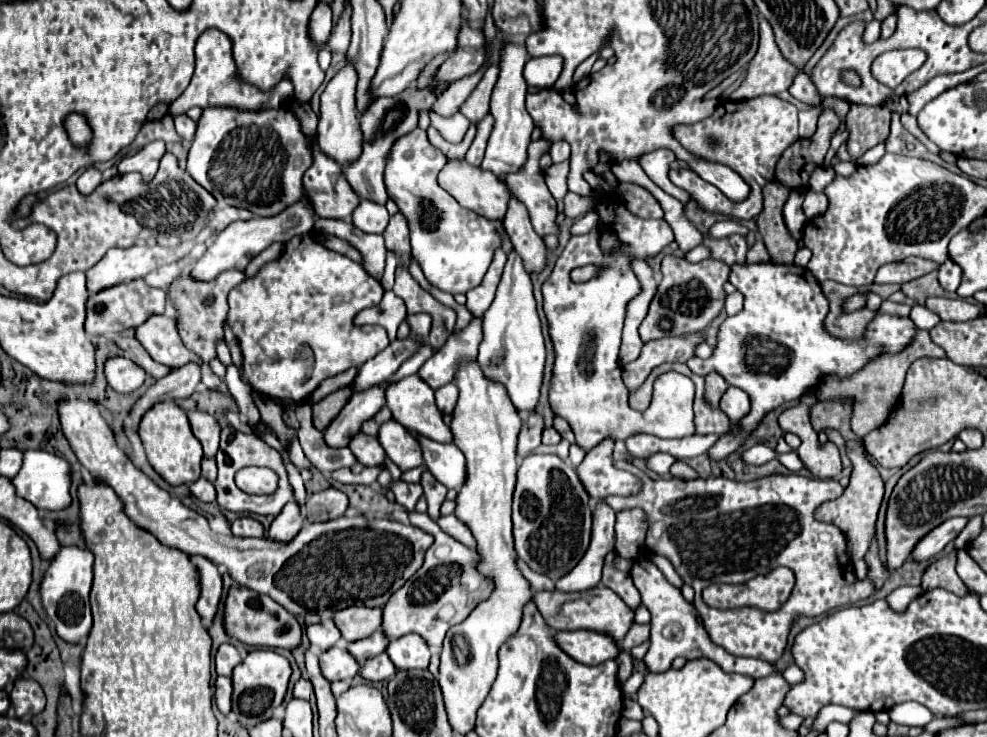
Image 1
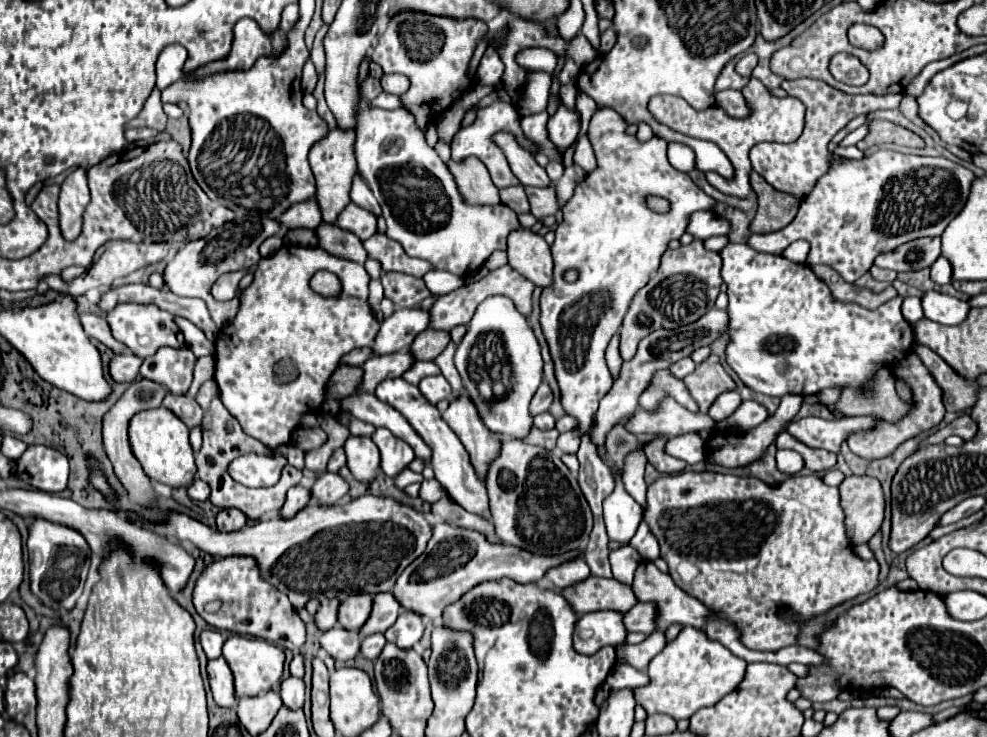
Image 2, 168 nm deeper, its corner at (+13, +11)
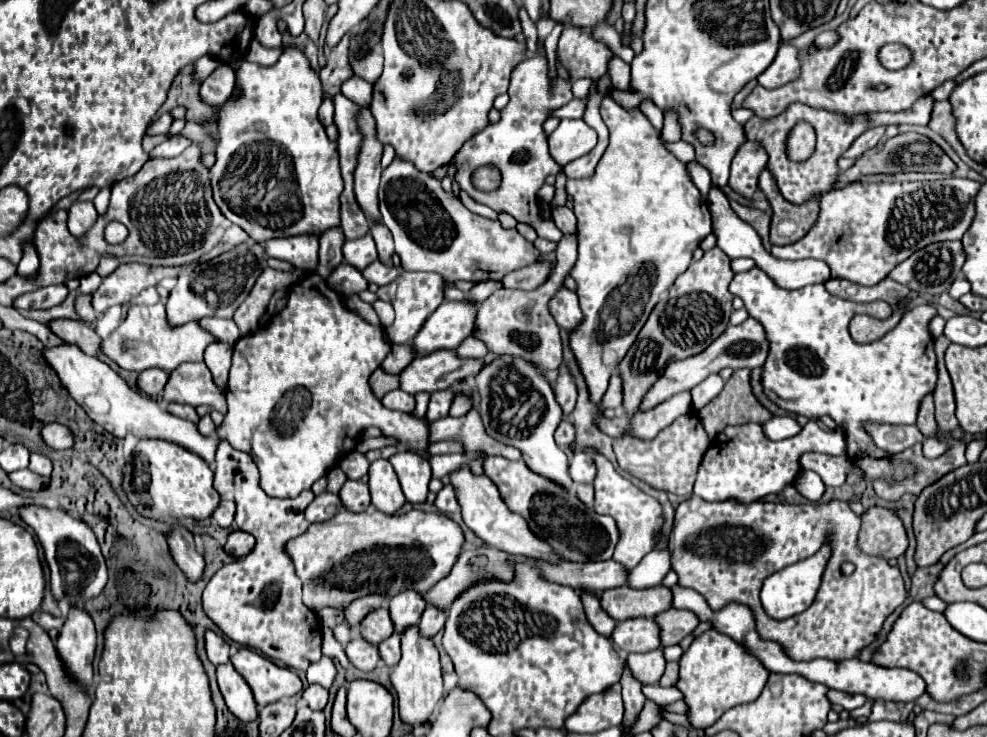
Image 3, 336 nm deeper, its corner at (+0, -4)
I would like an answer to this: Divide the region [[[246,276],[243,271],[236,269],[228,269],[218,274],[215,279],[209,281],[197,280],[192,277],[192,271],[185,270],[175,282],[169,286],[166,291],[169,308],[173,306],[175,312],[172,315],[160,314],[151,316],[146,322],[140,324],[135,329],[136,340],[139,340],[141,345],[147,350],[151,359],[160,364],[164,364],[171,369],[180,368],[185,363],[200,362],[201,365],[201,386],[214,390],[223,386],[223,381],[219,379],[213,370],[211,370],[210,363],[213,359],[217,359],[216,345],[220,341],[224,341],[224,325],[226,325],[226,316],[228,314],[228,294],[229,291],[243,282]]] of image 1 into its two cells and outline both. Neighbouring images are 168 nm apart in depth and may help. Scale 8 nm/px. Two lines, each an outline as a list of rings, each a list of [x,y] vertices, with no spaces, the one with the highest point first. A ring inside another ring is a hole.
[[[228,269],[218,274],[215,279],[209,281],[197,280],[192,277],[192,271],[185,270],[166,291],[169,308],[173,306],[178,334],[183,345],[186,345],[190,352],[194,352],[201,365],[201,386],[214,390],[223,386],[223,381],[219,379],[210,363],[217,359],[216,345],[224,341],[224,325],[228,314],[228,294],[229,291],[243,282],[246,276],[243,271]]]
[[[153,315],[134,329],[134,337],[151,355],[152,360],[171,369],[180,368],[185,363],[199,362],[198,356],[183,345],[173,315]]]

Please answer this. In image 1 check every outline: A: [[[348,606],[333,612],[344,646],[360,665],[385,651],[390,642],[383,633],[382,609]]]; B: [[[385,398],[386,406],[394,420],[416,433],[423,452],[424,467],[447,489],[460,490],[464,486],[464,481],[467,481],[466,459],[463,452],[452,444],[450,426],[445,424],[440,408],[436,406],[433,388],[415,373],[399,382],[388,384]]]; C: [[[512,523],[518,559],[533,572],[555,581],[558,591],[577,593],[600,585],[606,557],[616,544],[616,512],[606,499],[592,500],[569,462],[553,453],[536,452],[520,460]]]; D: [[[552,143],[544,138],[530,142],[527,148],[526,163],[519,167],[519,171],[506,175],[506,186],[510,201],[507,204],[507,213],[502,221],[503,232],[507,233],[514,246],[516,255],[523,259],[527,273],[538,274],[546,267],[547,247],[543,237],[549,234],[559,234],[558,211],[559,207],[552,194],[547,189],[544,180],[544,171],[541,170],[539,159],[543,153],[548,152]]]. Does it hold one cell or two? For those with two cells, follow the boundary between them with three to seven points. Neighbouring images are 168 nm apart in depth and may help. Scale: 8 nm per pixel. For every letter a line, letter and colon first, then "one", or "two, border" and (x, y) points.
A: two, border (380, 627), (366, 637), (345, 643)
B: two, border (417, 436), (419, 434), (437, 441), (451, 443)
C: two, border (593, 501), (589, 543), (576, 564), (565, 575), (555, 581)
D: two, border (508, 189), (526, 208), (532, 228), (542, 239)

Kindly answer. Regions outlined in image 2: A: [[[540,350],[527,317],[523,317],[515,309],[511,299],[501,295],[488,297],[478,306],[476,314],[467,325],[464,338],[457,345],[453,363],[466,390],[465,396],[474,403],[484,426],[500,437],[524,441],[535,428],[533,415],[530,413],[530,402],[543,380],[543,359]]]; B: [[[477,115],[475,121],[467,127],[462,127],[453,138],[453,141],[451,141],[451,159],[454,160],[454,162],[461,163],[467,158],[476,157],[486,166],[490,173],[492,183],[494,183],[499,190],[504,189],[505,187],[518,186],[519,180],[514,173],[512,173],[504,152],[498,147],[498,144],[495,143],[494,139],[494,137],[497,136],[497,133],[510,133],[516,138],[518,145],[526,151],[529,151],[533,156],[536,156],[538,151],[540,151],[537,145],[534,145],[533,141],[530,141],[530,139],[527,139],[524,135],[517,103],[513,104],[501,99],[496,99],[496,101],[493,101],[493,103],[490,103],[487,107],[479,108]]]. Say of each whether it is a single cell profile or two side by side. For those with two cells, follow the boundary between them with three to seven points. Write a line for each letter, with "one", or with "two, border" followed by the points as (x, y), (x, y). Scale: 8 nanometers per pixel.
A: one
B: one

